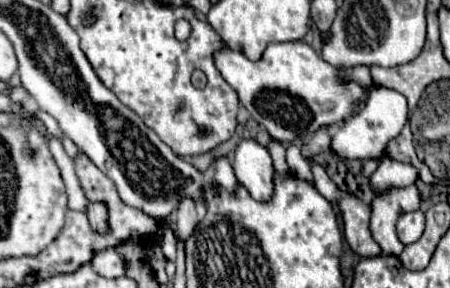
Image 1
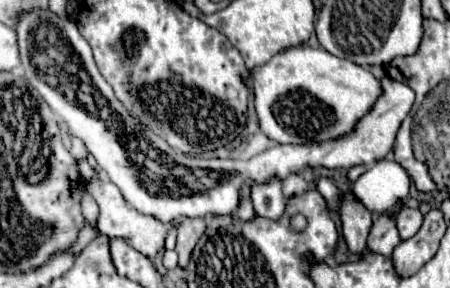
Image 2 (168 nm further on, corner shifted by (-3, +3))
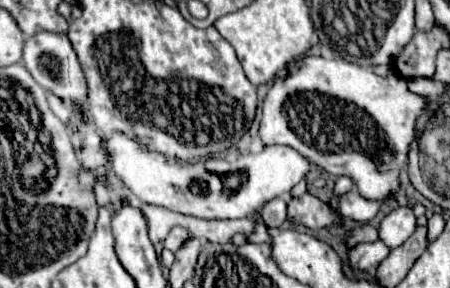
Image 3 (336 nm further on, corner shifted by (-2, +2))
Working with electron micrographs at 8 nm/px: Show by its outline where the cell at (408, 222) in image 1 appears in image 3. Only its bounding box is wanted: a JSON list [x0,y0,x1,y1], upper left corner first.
[379,208,415,248]

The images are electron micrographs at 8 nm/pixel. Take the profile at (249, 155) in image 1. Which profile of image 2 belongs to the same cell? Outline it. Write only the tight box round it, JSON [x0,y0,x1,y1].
[250,177,284,219]

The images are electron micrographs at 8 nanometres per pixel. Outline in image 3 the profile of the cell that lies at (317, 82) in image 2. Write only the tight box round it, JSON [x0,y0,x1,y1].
[259,56,431,202]

